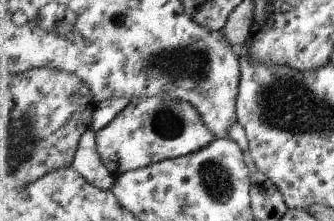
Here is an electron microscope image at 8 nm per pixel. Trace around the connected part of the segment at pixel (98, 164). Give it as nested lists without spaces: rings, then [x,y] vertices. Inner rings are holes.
[[[94,129],[89,130],[82,138],[81,149],[73,167],[98,188],[114,190],[118,182],[117,176],[106,166],[102,158],[101,147],[98,146],[98,134]]]

